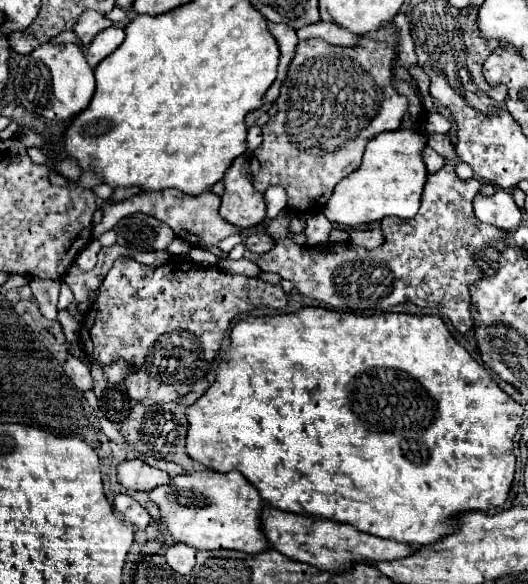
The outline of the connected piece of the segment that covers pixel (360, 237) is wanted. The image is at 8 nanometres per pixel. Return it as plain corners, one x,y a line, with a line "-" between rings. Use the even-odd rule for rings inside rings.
374,227
374,231
370,231
370,229
356,229
356,231
350,233
350,243
374,249
374,247
384,243
384,235
382,235
380,227

